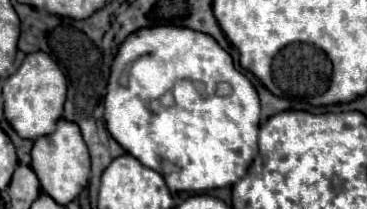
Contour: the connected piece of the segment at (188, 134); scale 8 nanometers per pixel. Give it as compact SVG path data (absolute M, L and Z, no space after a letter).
M156 25L144 27L120 43L108 79L104 121L126 153L160 173L172 193L208 191L234 185L246 175L258 153L260 99L254 85L236 71L232 57L216 39L182 25Z

